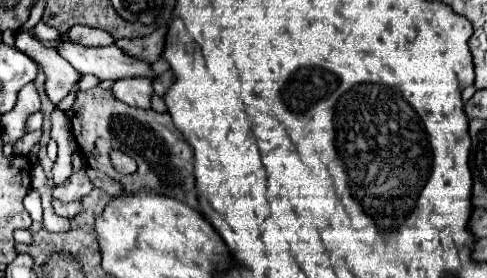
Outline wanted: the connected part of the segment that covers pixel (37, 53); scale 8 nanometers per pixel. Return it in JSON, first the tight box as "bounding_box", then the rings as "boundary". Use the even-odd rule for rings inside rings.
{"bounding_box":[16,31,80,105],"boundary":[[[28,31],[18,33],[16,47],[24,51],[34,63],[40,65],[40,69],[46,75],[46,83],[44,83],[46,95],[54,105],[58,105],[74,87],[74,83],[80,79],[80,73],[66,59],[62,59],[56,49],[42,45]]]}

